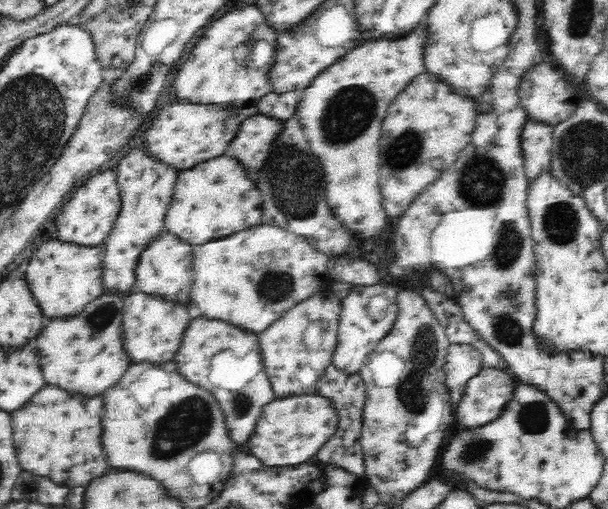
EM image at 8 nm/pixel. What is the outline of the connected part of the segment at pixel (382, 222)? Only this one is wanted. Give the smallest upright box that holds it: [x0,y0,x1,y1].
[297,27,431,239]

